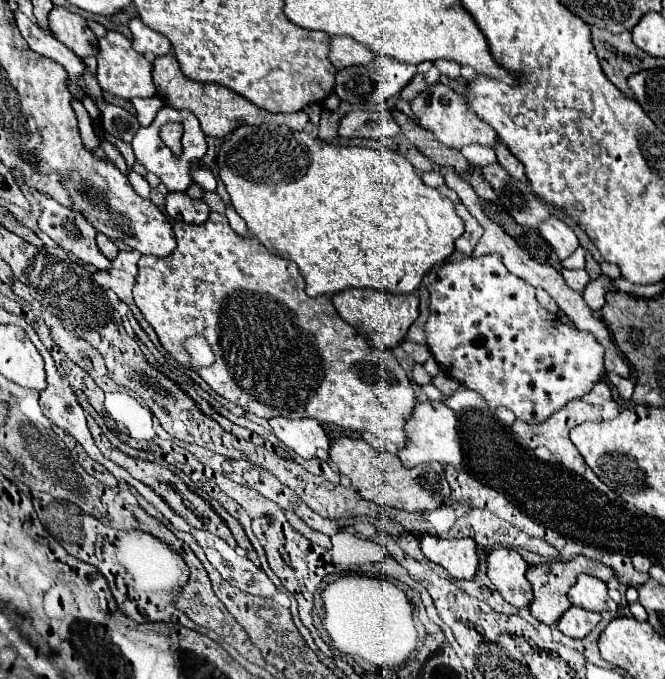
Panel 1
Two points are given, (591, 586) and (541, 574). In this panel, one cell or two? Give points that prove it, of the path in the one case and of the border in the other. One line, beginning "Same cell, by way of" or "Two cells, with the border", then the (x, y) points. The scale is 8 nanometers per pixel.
Two cells, with the border (568, 603), (566, 594), (569, 592), (569, 589), (574, 585), (576, 578), (580, 574), (599, 575), (599, 577), (604, 582), (609, 583)

